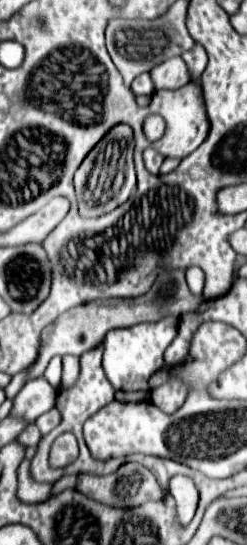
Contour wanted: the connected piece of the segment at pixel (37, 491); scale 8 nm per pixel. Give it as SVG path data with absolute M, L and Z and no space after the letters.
M23 461L17 467L17 499L23 503L39 503L45 501L51 491L49 483L35 483L29 475L29 461Z

